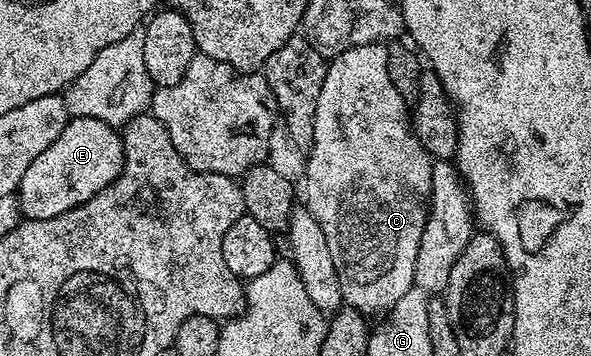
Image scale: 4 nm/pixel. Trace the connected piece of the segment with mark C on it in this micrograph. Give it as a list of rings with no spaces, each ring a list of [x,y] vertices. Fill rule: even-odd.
[[[371,42],[361,46],[352,46],[346,52],[342,52],[337,58],[327,63],[328,71],[326,80],[322,80],[322,92],[318,92],[318,108],[314,108],[314,140],[312,149],[307,155],[304,164],[304,198],[306,207],[313,214],[314,219],[321,225],[322,233],[326,236],[326,245],[329,248],[330,257],[334,262],[334,270],[341,284],[341,296],[343,305],[353,310],[359,310],[365,316],[383,315],[391,310],[402,296],[412,286],[414,280],[414,268],[418,260],[418,244],[422,244],[422,232],[426,228],[432,198],[431,170],[433,158],[424,151],[424,145],[416,139],[410,125],[410,106],[402,96],[398,96],[398,88],[390,81],[390,72],[386,68],[386,56],[388,46],[384,42]]]

